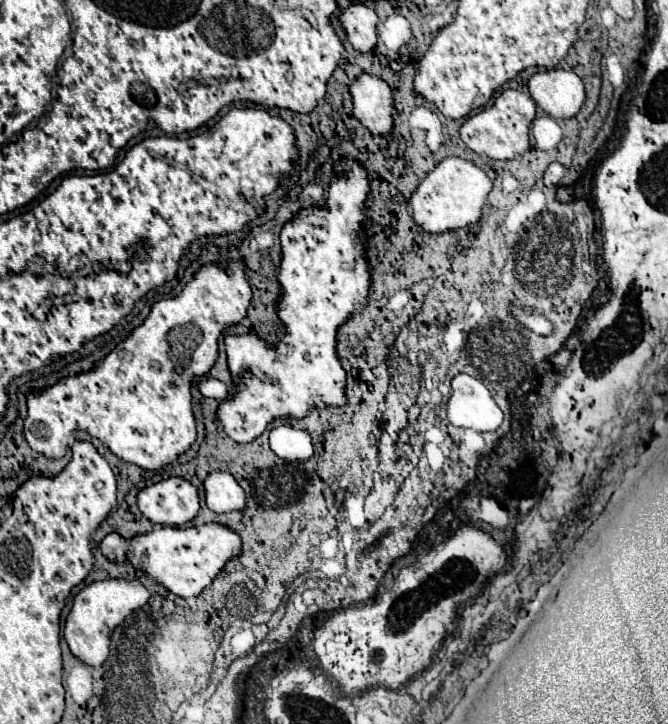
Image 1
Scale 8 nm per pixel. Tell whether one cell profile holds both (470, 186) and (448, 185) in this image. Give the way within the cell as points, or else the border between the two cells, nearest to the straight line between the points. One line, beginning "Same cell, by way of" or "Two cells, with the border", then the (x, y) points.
Same cell, by way of (459, 185)

